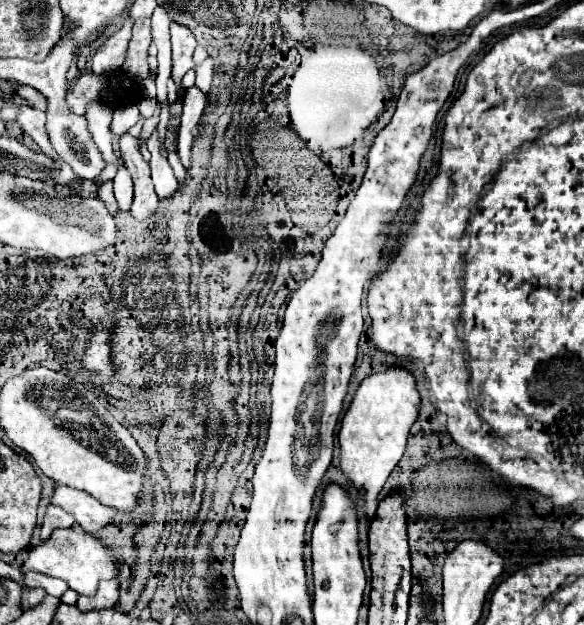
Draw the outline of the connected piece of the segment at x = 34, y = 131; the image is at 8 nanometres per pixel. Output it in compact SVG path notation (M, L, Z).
M21 108L21 114L17 116L17 124L21 126L21 130L25 134L29 134L35 140L35 144L41 148L43 154L55 158L53 146L49 142L47 130L45 130L45 112L41 112L37 108Z

